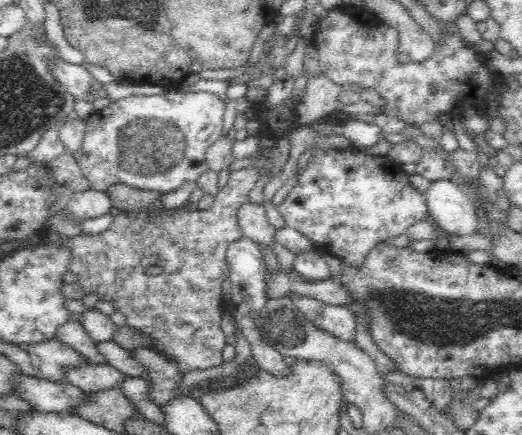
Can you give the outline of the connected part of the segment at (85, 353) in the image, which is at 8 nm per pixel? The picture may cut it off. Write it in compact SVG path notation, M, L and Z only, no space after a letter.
M67 319L57 327L55 338L64 345L73 349L84 362L89 364L105 364L106 360L96 349L96 343L91 340L89 334L81 323Z

